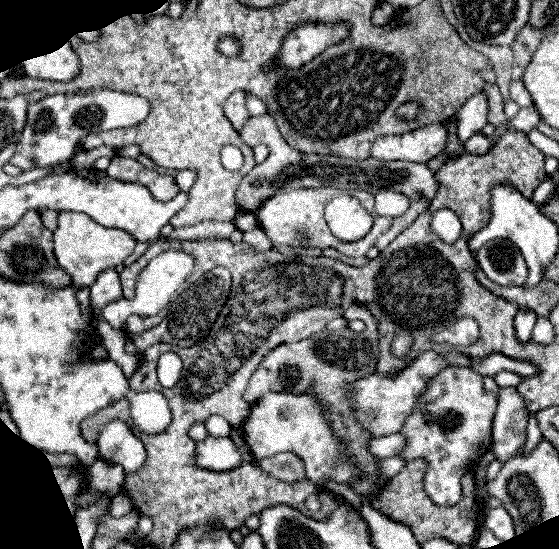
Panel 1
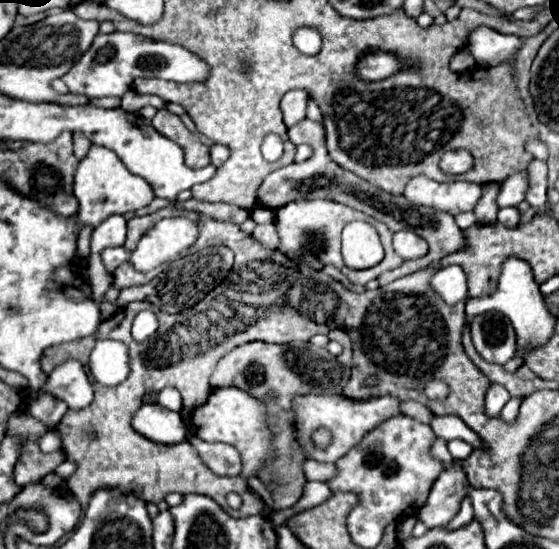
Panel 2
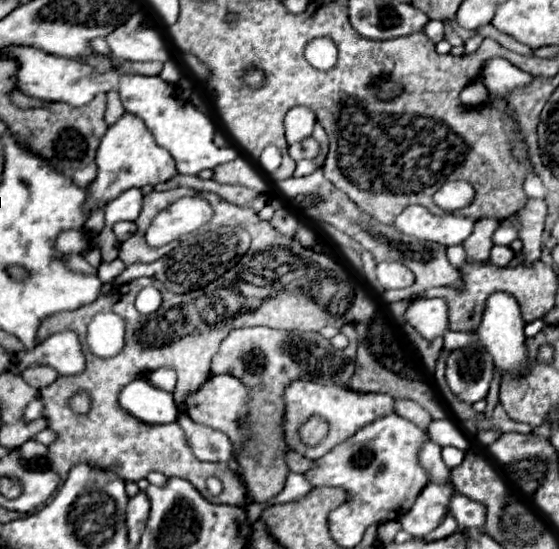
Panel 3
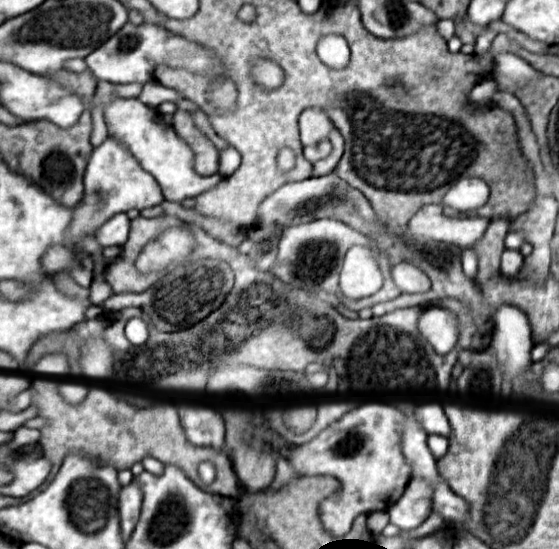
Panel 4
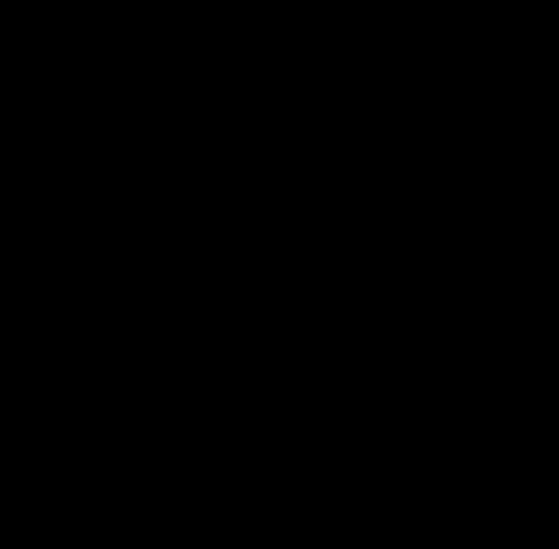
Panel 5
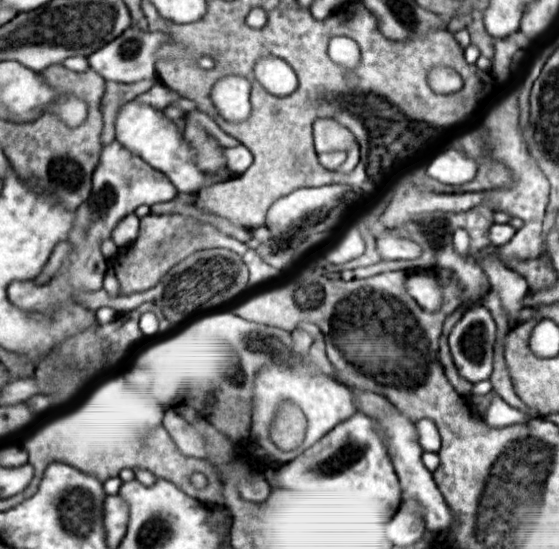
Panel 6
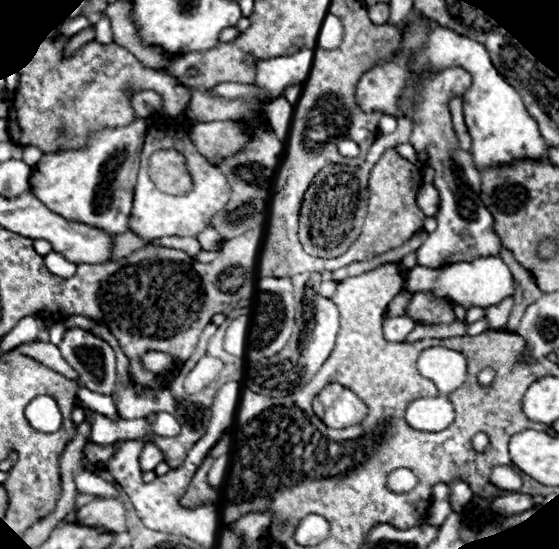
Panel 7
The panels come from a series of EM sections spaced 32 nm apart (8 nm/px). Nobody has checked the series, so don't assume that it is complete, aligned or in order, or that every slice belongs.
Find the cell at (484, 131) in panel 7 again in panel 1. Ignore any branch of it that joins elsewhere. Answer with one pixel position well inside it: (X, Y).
(50, 389)

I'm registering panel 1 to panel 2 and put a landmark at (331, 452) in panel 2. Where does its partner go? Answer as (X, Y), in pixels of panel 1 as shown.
(387, 425)

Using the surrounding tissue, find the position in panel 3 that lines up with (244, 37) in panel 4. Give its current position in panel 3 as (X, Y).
(228, 42)

